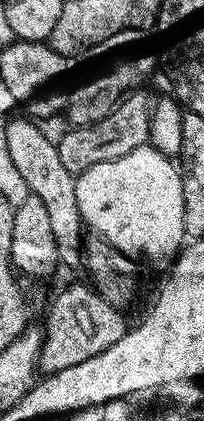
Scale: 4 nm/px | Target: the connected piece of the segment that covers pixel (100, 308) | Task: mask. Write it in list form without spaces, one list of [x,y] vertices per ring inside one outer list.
[[[77,282],[74,286],[65,286],[53,298],[49,311],[43,321],[45,339],[41,345],[39,370],[42,375],[58,374],[63,368],[75,368],[99,352],[107,352],[111,344],[119,344],[127,329],[124,309],[111,305],[92,285]]]

